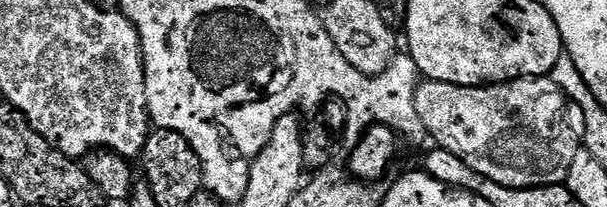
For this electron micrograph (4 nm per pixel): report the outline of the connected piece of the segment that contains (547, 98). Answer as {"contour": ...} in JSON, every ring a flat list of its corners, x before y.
{"contour":[[540,77,538,79,514,79,508,83,493,83,489,87,458,87,457,85,449,85,448,83,433,83,430,81,420,82,415,89,415,108,417,109,417,117,421,117,424,132,429,136,432,135,436,139,438,146,444,151,453,153,457,157,461,157,461,161,465,161,465,165,469,165,469,169,473,169,477,173,481,173,485,177,489,177,493,181,497,181,503,187,514,187,516,189,526,189,529,187,557,187,567,182,567,174,569,173,569,165,573,165,573,157,577,157,577,153,581,150,581,135,571,124,571,115,567,112,569,108,569,100,567,94,555,84,549,77]]}

